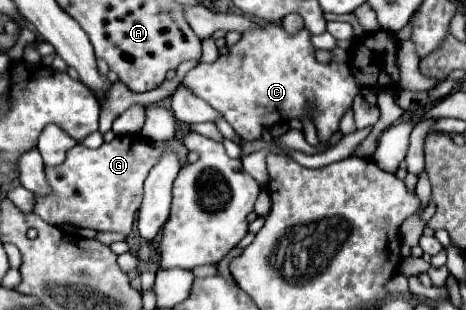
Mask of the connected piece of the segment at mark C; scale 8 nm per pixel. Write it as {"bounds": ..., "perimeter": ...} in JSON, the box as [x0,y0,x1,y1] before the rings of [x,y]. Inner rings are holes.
{"bounds":[181,23,359,141],"perimeter":[[[259,23],[255,29],[243,33],[241,41],[229,47],[229,55],[221,55],[213,63],[195,65],[181,83],[187,83],[195,95],[205,99],[215,111],[219,111],[229,125],[241,135],[245,141],[261,139],[263,131],[281,121],[293,119],[309,119],[317,127],[317,137],[327,141],[333,133],[339,131],[341,117],[351,109],[355,95],[359,93],[359,85],[355,83],[353,71],[347,63],[319,63],[315,59],[315,47],[311,45],[311,33],[303,27],[295,35],[287,33],[281,23]]]}

